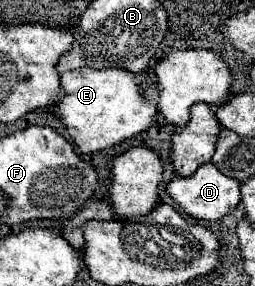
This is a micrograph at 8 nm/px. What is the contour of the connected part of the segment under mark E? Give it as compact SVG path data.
M91 69L63 73L61 83L65 97L55 105L57 117L67 127L71 139L81 149L81 153L103 151L119 145L125 139L149 129L157 121L159 91L155 87L153 75L147 71L131 73L125 69Z

